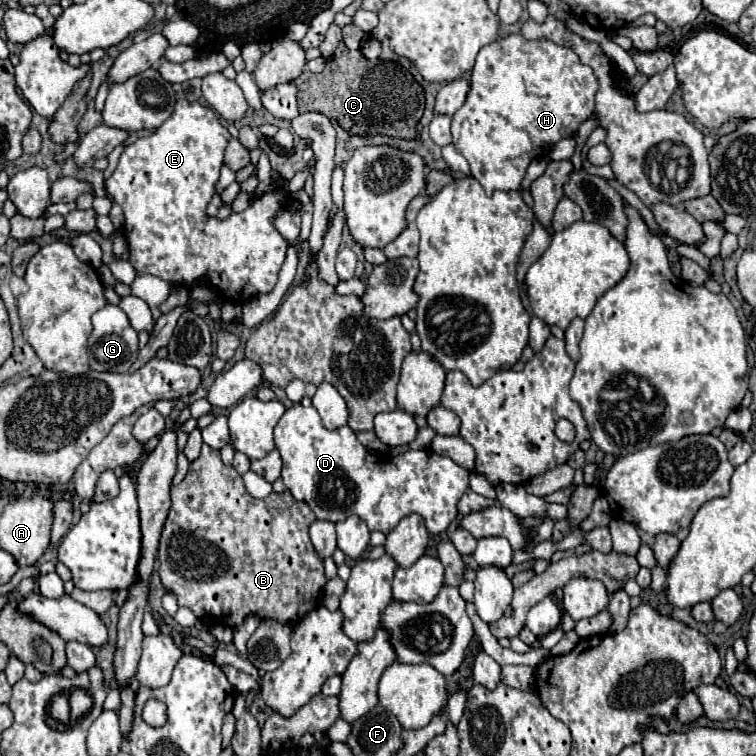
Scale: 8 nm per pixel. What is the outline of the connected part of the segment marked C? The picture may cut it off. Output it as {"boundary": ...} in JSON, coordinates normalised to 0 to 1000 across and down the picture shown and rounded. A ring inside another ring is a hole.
{"boundary":[[[455,56],[447,58],[442,74],[431,82],[429,95],[413,98],[410,93],[402,93],[389,108],[394,114],[394,146],[397,151],[407,146],[418,146],[431,151],[439,159],[447,159],[450,167],[458,172],[466,172],[466,177],[513,177],[524,183],[545,185],[550,183],[550,164],[558,156],[561,148],[561,119],[548,106],[542,95],[508,95],[508,87],[500,87],[500,82],[487,79],[479,66],[463,66]]]}

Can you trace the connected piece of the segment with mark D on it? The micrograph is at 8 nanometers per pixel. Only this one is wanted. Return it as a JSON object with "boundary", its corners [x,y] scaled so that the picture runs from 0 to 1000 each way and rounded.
{"boundary":[[[389,534],[376,545],[370,558],[362,566],[362,585],[368,598],[373,601],[373,638],[386,651],[392,661],[402,661],[415,675],[418,685],[447,690],[460,685],[463,680],[474,680],[481,685],[489,701],[503,701],[508,706],[519,704],[521,696],[540,680],[550,677],[558,680],[563,688],[563,698],[569,706],[582,709],[595,690],[603,688],[606,675],[603,664],[608,661],[608,653],[619,646],[619,622],[601,614],[593,603],[579,603],[571,595],[540,595],[526,603],[526,616],[521,614],[519,603],[489,601],[471,579],[471,574],[460,566],[444,566],[434,569],[423,558],[423,548],[418,540],[402,540],[399,534]]]}

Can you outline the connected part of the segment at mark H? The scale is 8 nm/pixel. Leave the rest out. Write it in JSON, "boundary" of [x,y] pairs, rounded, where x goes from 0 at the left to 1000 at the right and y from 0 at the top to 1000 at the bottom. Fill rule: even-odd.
{"boundary":[[[675,45],[669,50],[661,50],[646,61],[640,61],[630,77],[630,87],[624,93],[624,103],[622,103],[622,122],[619,122],[619,130],[614,135],[614,140],[598,153],[598,190],[603,193],[603,198],[608,198],[608,204],[614,204],[614,209],[619,212],[622,217],[622,228],[624,233],[640,246],[640,251],[685,251],[688,249],[688,241],[696,230],[696,222],[698,217],[706,212],[706,209],[714,209],[717,204],[725,201],[725,196],[730,190],[735,190],[741,183],[754,183],[762,177],[765,167],[783,151],[783,140],[786,140],[786,124],[791,119],[788,114],[788,101],[783,98],[783,90],[780,87],[772,87],[767,82],[767,77],[754,66],[754,63],[746,63],[746,61],[738,61],[733,56],[725,56],[725,53],[696,53],[690,50],[688,45]]]}

